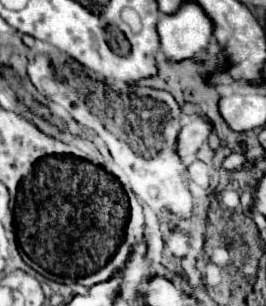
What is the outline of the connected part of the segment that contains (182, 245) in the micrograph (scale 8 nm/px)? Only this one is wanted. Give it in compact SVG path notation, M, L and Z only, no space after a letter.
M175 227L175 229L169 233L169 237L167 237L167 247L169 247L169 251L171 251L177 259L181 259L183 255L187 255L189 237L187 237L179 227Z

